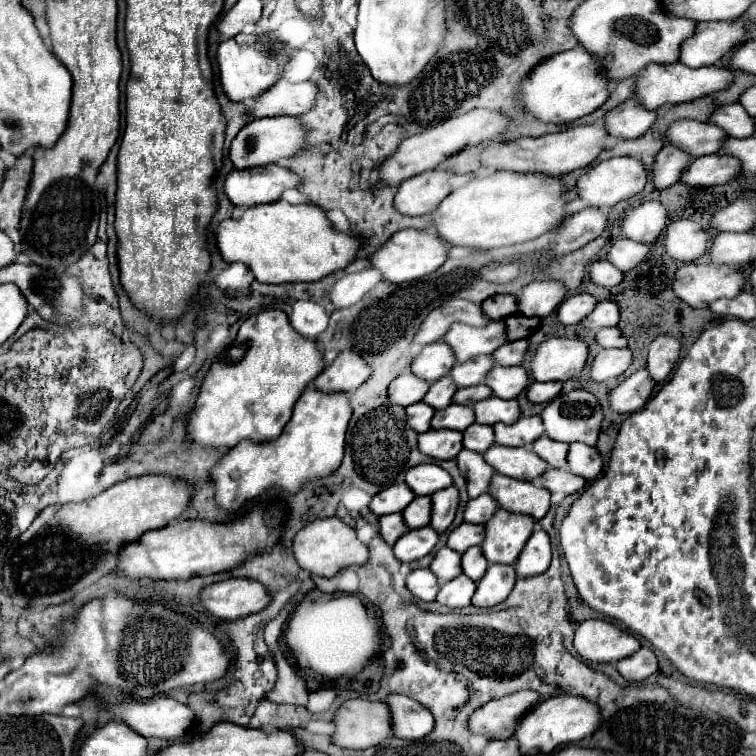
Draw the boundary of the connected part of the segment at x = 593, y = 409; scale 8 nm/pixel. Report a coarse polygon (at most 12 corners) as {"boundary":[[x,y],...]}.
{"boundary":[[572,390],[542,410],[546,434],[566,444],[596,446],[598,398]]}

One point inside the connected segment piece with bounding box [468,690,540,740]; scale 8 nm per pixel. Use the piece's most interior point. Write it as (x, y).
(496, 720)

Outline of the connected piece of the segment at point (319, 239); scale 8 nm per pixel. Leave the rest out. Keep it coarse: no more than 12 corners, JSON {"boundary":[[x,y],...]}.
{"boundary":[[314,204],[252,206],[216,242],[266,284],[318,282],[360,236]]}

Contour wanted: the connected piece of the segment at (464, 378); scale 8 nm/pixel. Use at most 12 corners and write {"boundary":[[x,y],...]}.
{"boundary":[[478,356],[456,364],[450,376],[458,388],[484,384],[496,362]]}

